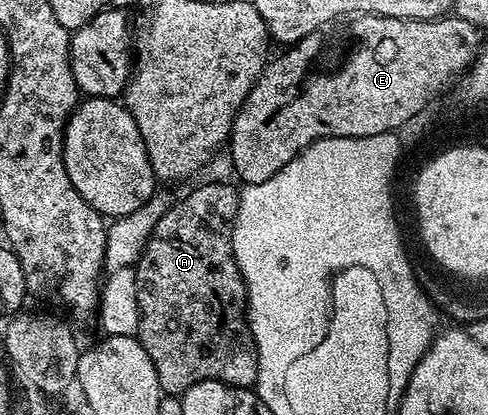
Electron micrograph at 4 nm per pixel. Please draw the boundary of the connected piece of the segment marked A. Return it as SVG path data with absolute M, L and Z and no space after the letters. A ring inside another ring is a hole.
M202 184L192 189L183 200L167 207L133 265L138 303L136 337L148 352L167 396L181 396L204 380L220 380L237 387L257 383L258 351L246 320L246 285L232 246L239 195L239 189L230 184Z

